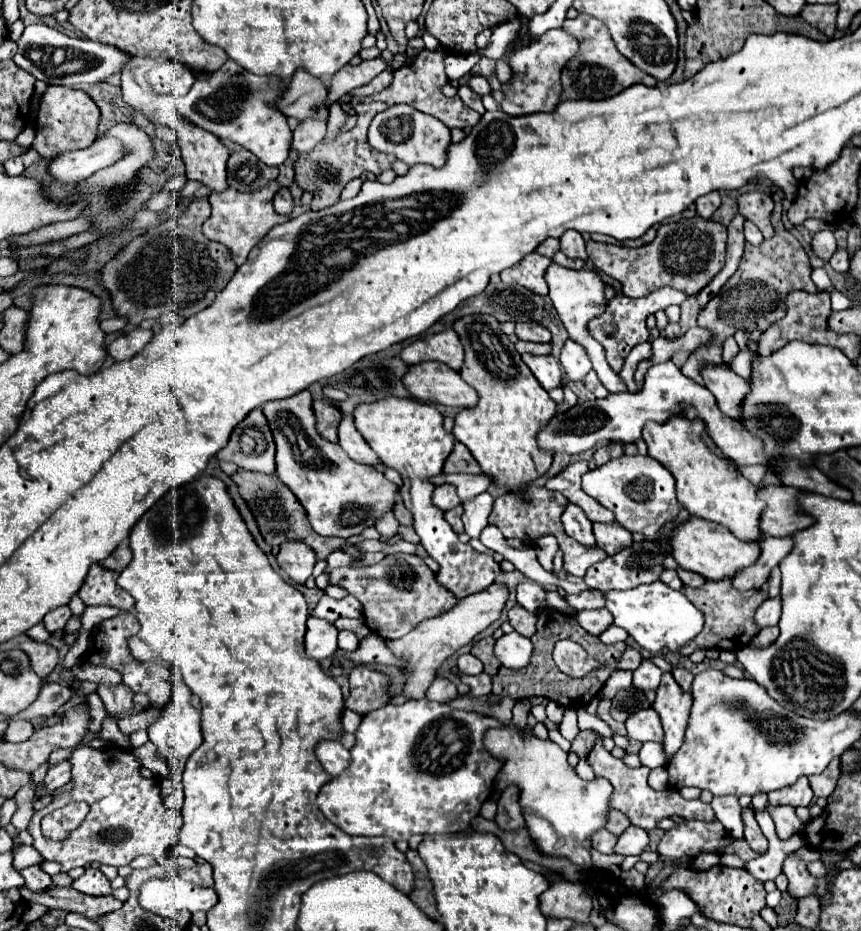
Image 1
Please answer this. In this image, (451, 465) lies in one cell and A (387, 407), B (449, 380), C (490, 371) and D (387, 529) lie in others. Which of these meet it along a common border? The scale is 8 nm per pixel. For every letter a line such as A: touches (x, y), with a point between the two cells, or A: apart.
A: touches (447, 457)
B: apart
C: touches (471, 453)
D: apart

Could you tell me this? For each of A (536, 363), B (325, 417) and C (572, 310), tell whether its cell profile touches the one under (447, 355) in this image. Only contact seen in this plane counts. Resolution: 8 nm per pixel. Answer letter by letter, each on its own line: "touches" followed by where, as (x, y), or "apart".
A: apart
B: apart
C: apart

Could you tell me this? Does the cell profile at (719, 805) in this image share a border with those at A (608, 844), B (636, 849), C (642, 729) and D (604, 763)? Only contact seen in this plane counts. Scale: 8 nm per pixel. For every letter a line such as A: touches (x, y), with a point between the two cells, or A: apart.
A: apart
B: apart
C: apart
D: touches (713, 811)

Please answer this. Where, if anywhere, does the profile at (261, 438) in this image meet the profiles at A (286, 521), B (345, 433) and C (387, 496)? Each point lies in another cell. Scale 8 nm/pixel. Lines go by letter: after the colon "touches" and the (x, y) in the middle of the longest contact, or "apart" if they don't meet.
A: touches (257, 471)
B: apart
C: touches (273, 438)

